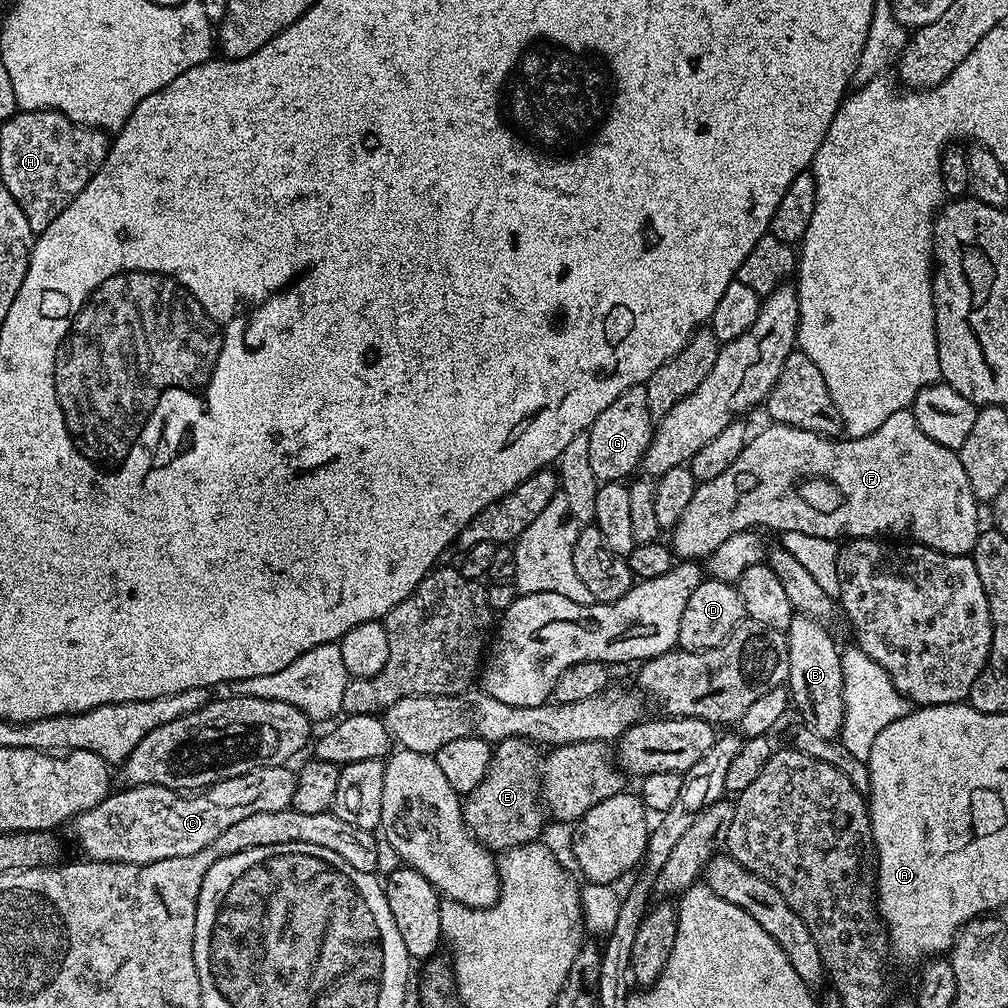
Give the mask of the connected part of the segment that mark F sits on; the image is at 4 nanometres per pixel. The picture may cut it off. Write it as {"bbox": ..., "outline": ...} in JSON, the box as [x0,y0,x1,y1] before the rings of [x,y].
{"bbox":[670,411,982,561],"outline":[[[911,411],[890,414],[878,430],[865,436],[844,438],[836,445],[818,432],[778,423],[771,427],[757,436],[755,433],[738,454],[736,463],[718,474],[718,478],[697,483],[690,506],[682,510],[682,516],[670,532],[670,547],[681,561],[703,561],[718,550],[726,538],[747,532],[756,526],[754,524],[769,524],[777,534],[801,532],[834,541],[839,541],[840,536],[876,538],[884,534],[880,532],[889,532],[892,535],[889,537],[900,538],[896,536],[912,531],[911,539],[915,543],[951,556],[967,556],[976,545],[982,531],[981,505],[970,486],[970,478],[966,478],[960,457],[953,449],[938,446],[934,438],[926,438]]]}

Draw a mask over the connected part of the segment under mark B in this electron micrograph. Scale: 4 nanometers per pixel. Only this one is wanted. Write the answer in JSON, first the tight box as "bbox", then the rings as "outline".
{"bbox":[786,614,844,741],"outline":[[[807,614],[793,615],[788,623],[788,653],[790,670],[786,688],[791,703],[804,716],[809,716],[810,724],[824,739],[835,741],[840,735],[841,720],[844,717],[842,698],[842,664],[840,648],[832,641],[832,636],[820,625],[817,617]]]}

